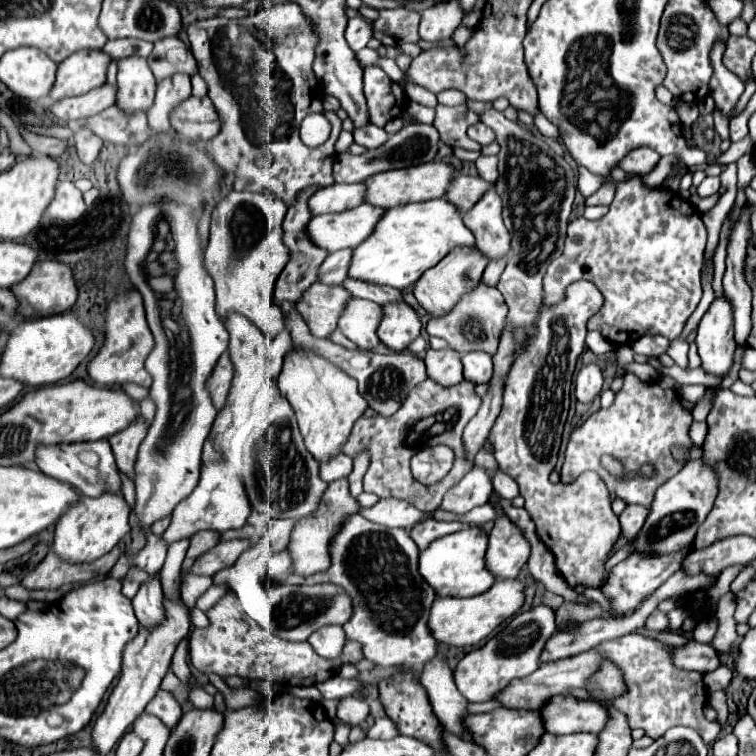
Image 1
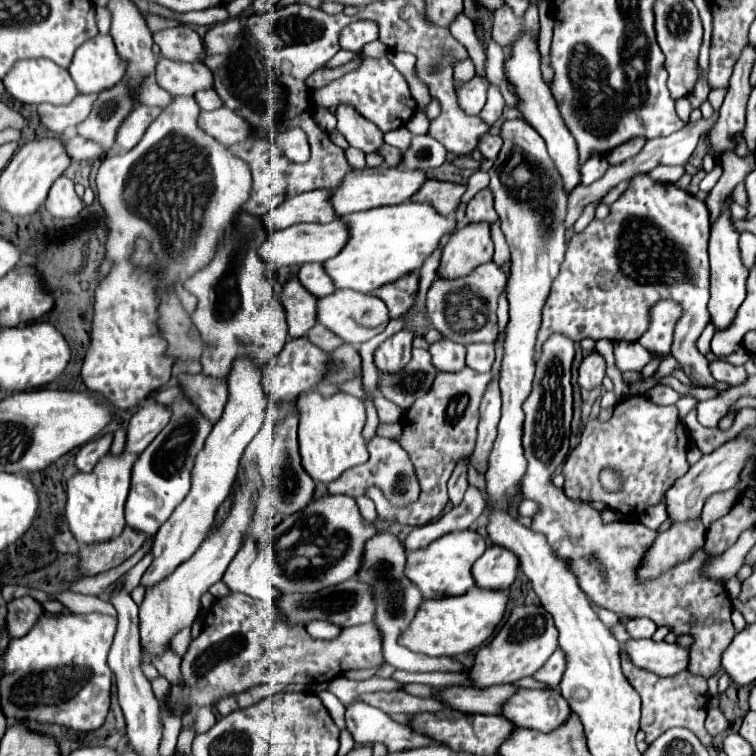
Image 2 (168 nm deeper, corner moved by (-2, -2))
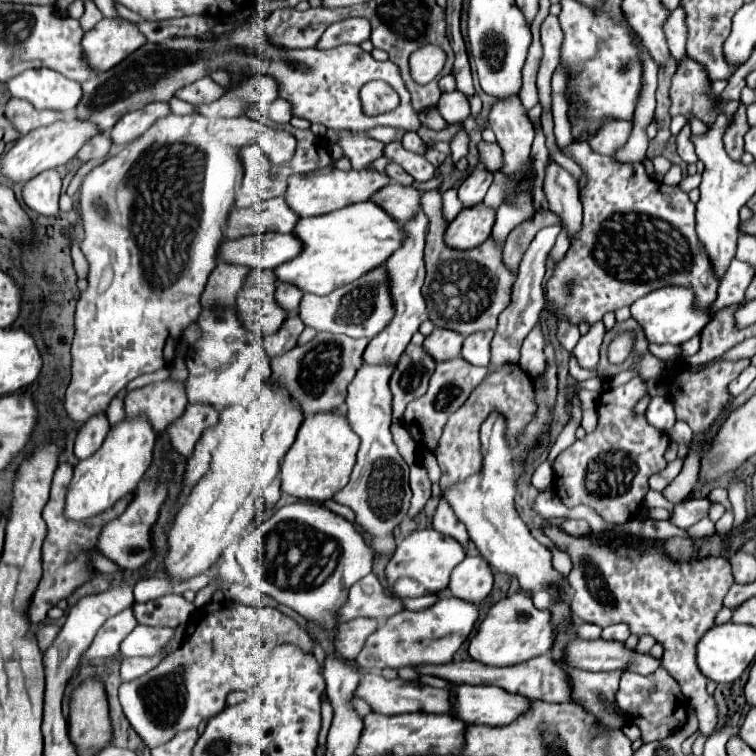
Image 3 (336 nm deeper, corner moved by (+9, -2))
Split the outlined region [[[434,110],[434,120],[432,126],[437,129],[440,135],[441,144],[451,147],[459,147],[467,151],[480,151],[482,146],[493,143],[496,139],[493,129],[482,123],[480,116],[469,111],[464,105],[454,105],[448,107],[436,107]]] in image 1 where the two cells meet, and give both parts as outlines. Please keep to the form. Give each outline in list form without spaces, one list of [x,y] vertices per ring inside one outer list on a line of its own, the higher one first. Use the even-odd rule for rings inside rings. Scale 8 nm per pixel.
[[[464,105],[436,107],[432,126],[440,135],[441,144],[459,147],[467,151],[480,151],[482,146],[468,137],[468,127],[476,125],[480,116]]]
[[[481,120],[476,125],[468,127],[467,134],[471,140],[476,141],[481,146],[487,146],[496,139],[493,129],[482,123]]]

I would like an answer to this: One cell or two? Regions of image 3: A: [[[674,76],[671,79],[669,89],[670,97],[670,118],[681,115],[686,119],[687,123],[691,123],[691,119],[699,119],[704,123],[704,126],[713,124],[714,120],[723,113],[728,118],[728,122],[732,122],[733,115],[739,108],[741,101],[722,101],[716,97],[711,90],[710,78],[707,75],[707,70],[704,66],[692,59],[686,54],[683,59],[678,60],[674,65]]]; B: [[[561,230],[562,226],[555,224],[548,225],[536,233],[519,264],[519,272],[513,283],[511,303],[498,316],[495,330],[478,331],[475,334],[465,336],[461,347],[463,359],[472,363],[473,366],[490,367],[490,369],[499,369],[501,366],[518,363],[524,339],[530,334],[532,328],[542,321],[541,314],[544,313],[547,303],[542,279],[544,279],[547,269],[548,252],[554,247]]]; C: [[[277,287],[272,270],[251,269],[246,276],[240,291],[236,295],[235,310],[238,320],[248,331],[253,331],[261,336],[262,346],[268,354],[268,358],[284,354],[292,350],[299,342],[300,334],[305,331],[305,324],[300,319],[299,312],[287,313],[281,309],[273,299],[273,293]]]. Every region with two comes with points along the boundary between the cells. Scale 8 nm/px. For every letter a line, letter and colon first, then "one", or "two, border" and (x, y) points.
A: one
B: two, border (495, 330), (490, 342), (489, 366)
C: two, border (289, 313), (276, 330), (261, 336)

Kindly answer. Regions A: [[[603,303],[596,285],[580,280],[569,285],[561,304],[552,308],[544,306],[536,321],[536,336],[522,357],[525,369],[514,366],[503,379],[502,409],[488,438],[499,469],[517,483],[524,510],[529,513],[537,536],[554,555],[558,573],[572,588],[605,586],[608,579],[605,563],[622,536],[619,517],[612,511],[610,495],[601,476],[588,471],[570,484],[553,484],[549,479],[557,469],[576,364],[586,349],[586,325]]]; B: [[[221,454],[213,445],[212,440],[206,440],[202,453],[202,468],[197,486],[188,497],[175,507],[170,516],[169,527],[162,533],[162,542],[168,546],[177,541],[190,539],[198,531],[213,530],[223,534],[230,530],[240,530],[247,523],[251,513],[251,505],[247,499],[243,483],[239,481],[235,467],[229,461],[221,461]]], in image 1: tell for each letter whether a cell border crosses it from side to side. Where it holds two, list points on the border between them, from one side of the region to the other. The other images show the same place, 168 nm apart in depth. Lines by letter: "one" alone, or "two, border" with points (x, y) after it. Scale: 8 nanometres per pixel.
A: one
B: one

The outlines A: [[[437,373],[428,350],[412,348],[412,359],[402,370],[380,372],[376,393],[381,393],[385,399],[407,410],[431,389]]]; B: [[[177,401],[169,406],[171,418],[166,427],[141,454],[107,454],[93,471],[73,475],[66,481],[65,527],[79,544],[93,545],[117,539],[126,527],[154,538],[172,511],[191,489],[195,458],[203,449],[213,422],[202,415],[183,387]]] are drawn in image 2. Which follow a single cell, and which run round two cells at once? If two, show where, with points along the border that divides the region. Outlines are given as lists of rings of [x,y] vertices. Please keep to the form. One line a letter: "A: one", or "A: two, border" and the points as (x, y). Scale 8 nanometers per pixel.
A: one
B: two, border (138, 454), (130, 470), (129, 490), (124, 502), (123, 516), (126, 525)

